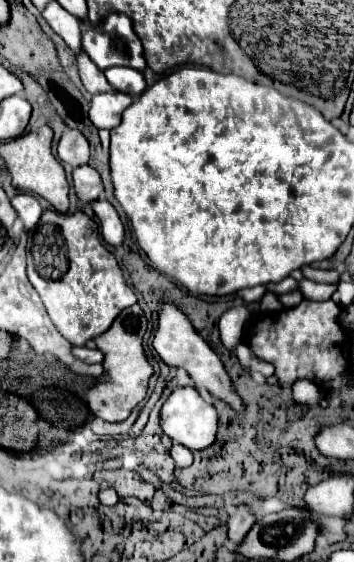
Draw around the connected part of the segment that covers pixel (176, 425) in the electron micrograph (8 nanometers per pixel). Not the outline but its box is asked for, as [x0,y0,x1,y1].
[161,386,217,450]

